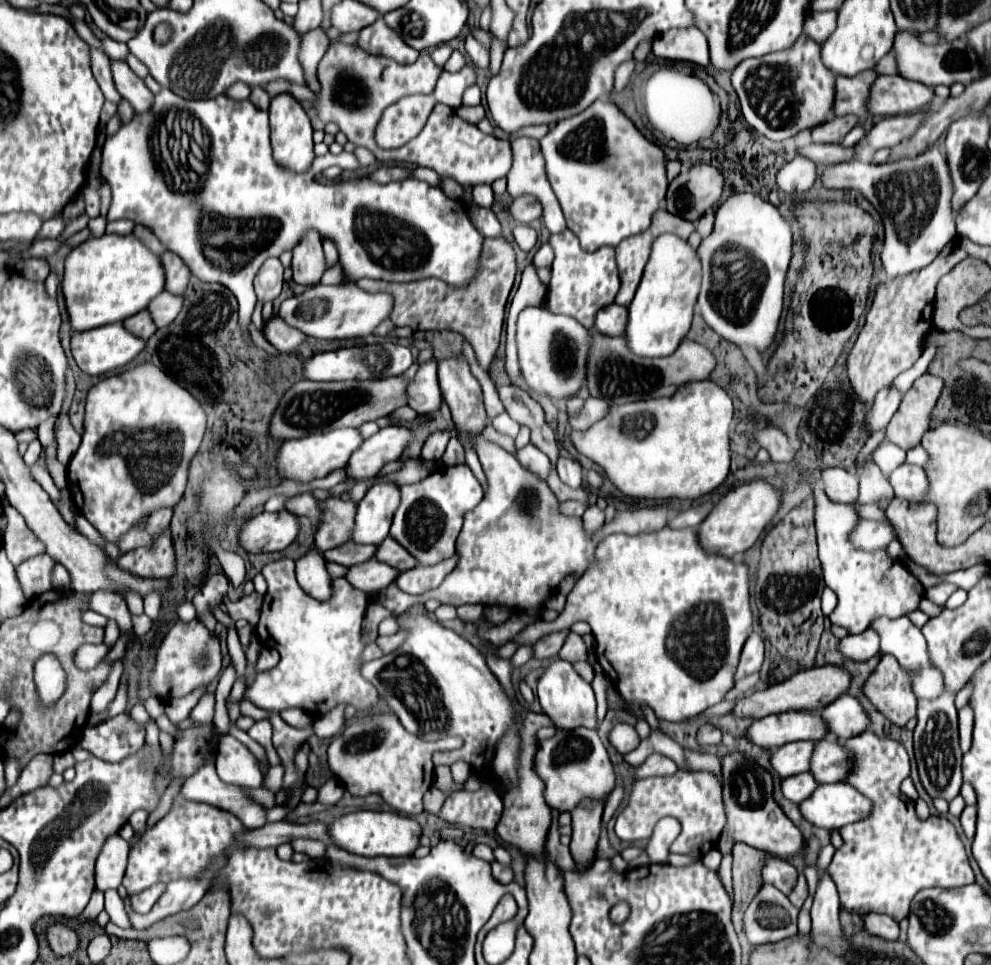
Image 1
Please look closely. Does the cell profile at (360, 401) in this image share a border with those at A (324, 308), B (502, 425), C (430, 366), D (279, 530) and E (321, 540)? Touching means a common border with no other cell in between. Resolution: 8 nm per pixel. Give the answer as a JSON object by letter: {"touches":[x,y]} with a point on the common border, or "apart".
{"A":"apart","B":"apart","C":{"touches":[406,391]},"D":"apart","E":"apart"}

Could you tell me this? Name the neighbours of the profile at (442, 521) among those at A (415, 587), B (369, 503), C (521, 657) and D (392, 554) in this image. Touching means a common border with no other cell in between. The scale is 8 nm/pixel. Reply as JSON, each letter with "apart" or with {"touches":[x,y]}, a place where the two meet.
{"A":{"touches":[438,563]},"B":{"touches":[395,510]},"C":"apart","D":{"touches":[405,548]}}

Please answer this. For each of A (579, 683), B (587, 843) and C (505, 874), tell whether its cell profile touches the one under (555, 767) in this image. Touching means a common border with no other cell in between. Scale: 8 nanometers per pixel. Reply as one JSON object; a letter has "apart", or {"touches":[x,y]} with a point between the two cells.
{"A":{"touches":[577,727]},"B":{"touches":[584,799]},"C":"apart"}

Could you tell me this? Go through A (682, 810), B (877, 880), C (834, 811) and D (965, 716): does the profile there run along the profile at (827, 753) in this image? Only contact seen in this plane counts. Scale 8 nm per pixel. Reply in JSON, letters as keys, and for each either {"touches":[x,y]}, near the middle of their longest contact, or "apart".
{"A":"apart","B":{"touches":[853,758]},"C":{"touches":[832,783]},"D":"apart"}

